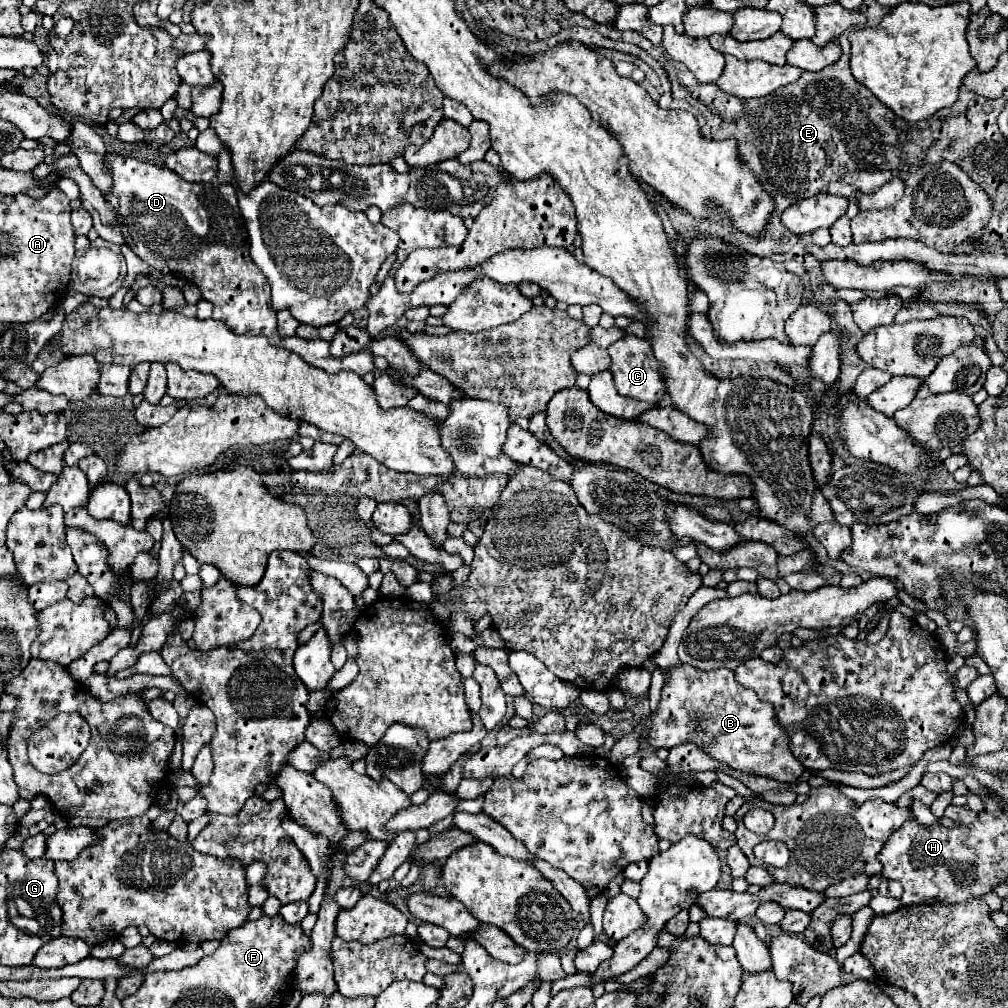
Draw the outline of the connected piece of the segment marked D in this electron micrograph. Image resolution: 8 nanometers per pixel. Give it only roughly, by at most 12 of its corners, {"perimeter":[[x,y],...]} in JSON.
{"perimeter":[[104,155],[126,245],[198,285],[214,319],[328,373],[328,341],[280,339],[236,189]]}

